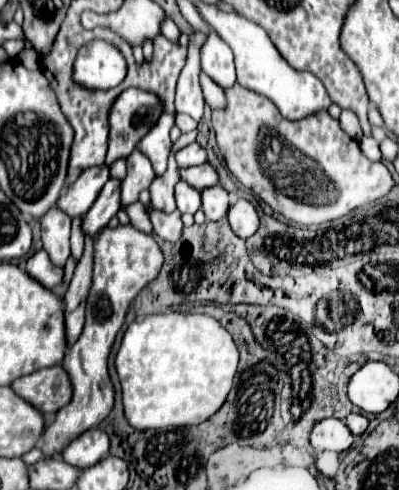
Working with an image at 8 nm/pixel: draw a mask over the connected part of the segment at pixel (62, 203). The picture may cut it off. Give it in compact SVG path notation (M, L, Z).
M106 166L86 168L86 172L82 172L82 176L78 176L78 180L66 188L64 196L60 196L60 200L56 202L58 210L68 214L70 218L86 214L108 178L110 176Z

